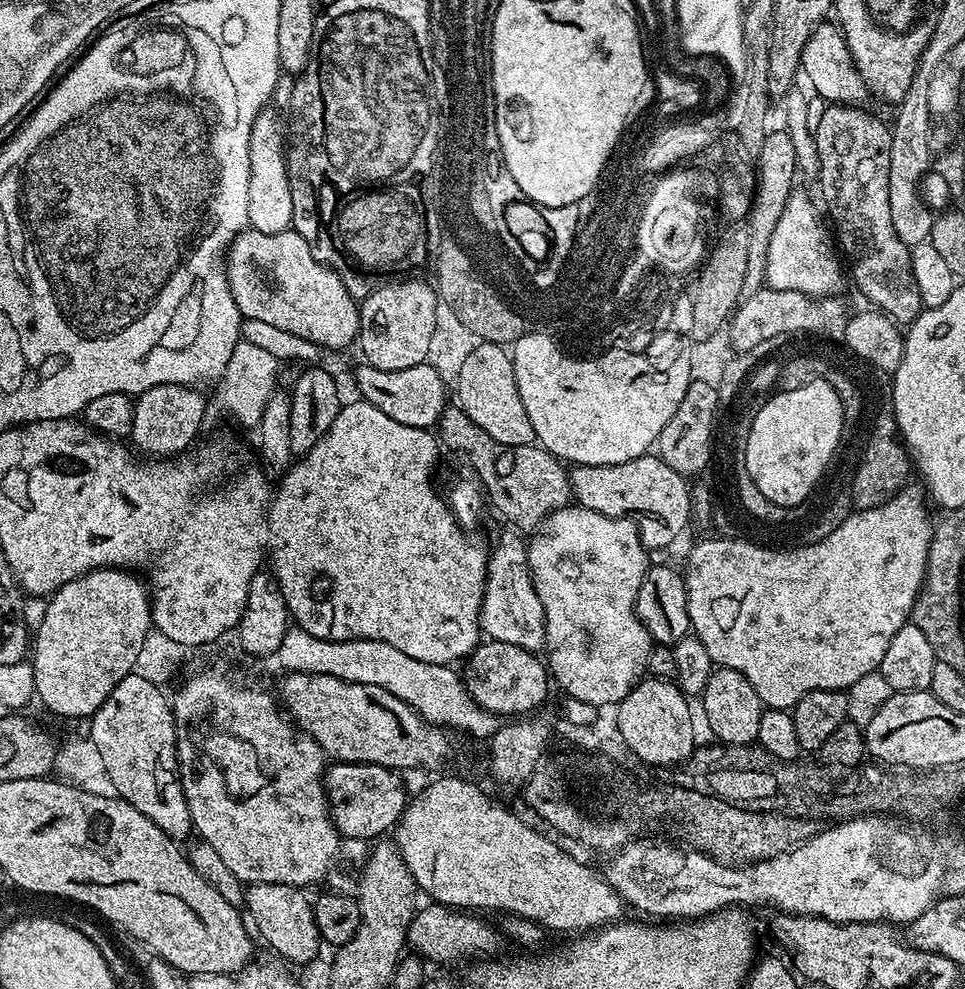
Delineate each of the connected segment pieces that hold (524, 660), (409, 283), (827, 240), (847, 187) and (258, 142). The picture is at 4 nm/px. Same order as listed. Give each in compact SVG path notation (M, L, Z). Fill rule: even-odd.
M485 639L476 645L472 655L467 657L466 665L468 669L463 669L462 679L468 688L468 693L488 712L501 718L520 718L525 714L532 714L536 708L548 696L548 684L550 688L550 673L545 661L537 653L530 650L522 650L522 646L510 646L510 642L498 642L497 640Z
M400 278L395 282L384 282L373 287L372 292L360 304L360 335L358 337L358 349L364 357L363 363L374 366L378 370L406 370L410 366L423 364L430 350L431 339L434 338L438 327L436 321L436 300L438 292L430 283L424 280L412 280L416 278Z
M800 190L792 191L786 202L786 210L782 210L782 218L778 218L778 226L774 226L774 234L769 236L770 246L764 271L767 287L779 291L805 292L813 298L824 298L829 294L836 294L843 286L844 280L846 284L845 273L844 276L840 273L841 257L834 247L829 225L822 212L821 216L815 202L806 193Z
M854 104L827 105L815 132L820 163L818 182L820 182L820 192L828 203L827 215L830 220L830 215L832 215L831 223L834 225L839 247L842 252L842 247L844 247L843 255L846 257L847 267L848 264L852 267L851 283L852 280L856 283L857 290L872 303L869 305L873 309L885 312L897 324L907 326L920 317L924 303L918 294L918 282L914 282L912 249L895 233L890 212L889 177L892 130L887 123L884 125L878 117L871 116L866 109L867 107Z
M266 106L255 119L250 136L251 176L248 223L260 233L282 233L292 225L293 198L288 178L286 134L281 118Z

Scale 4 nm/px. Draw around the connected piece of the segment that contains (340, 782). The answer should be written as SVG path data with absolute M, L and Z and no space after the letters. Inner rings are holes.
M333 763L325 771L323 782L332 821L345 841L372 842L391 833L410 799L403 775L397 769L377 764Z

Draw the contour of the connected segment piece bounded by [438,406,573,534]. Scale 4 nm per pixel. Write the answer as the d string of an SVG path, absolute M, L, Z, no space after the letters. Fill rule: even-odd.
M459 406L445 407L440 415L438 440L447 451L449 448L457 452L472 467L471 475L479 480L487 503L493 504L513 524L509 525L521 533L528 534L539 528L544 519L559 508L569 507L573 499L572 483L568 480L569 469L557 456L551 456L535 443L506 446L490 438L482 426L470 422Z

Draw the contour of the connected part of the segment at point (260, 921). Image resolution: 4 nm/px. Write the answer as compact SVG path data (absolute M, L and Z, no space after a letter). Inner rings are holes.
M250 884L244 889L244 905L251 927L289 965L308 964L322 949L320 931L314 918L313 901L307 891L289 884Z

